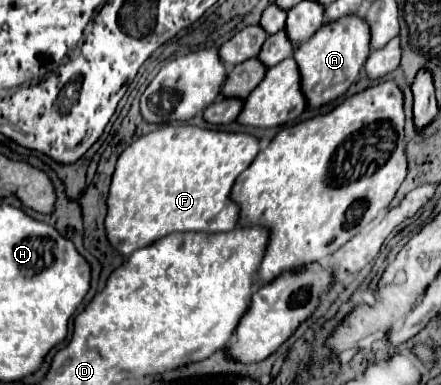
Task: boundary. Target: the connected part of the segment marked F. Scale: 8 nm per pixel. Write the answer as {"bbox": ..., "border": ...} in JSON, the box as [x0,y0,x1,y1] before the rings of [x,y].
{"bbox":[106,123,258,259],"border":[[[184,123],[164,125],[148,135],[136,139],[122,151],[112,175],[110,193],[106,199],[106,239],[126,259],[136,249],[148,247],[170,233],[228,233],[236,227],[238,207],[230,201],[230,189],[236,177],[254,161],[258,155],[258,139],[246,133],[210,131],[200,127],[188,127]]]}

